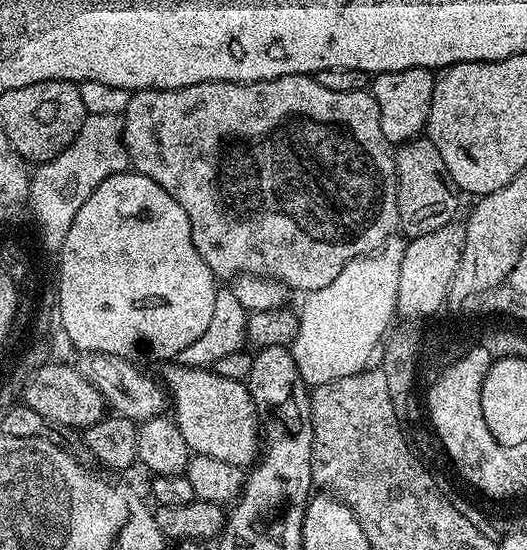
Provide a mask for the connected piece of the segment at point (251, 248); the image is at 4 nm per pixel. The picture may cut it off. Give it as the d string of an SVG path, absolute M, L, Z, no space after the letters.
M288 74L266 82L204 82L174 90L138 90L129 95L123 121L125 147L132 169L155 180L155 184L166 190L179 204L179 208L187 212L195 248L199 256L203 256L207 268L211 268L218 279L233 280L238 276L254 274L268 276L289 288L298 286L301 292L318 290L331 284L331 280L335 280L335 276L339 276L339 272L343 272L343 268L351 260L381 249L398 229L395 146L387 140L387 136L383 136L383 128L379 124L379 104L375 104L368 89L359 92L331 92L331 88L323 88L316 77Z

